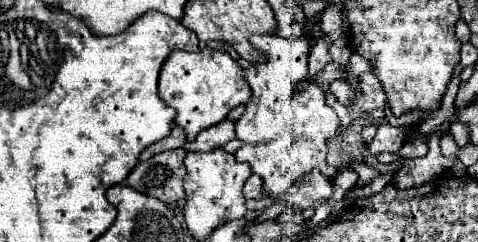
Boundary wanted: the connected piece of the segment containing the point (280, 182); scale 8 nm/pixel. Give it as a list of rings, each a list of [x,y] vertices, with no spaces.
[[[307,81],[297,83],[295,97],[291,99],[291,105],[297,115],[297,125],[295,129],[285,131],[279,139],[265,143],[265,145],[243,145],[237,153],[235,159],[241,163],[249,163],[251,171],[257,173],[263,179],[263,193],[269,197],[275,195],[285,195],[289,187],[301,179],[303,175],[311,173],[311,169],[319,169],[321,175],[335,177],[339,171],[331,169],[325,161],[327,157],[327,143],[331,137],[339,133],[339,119],[335,111],[325,103],[325,93],[319,85],[311,85]]]

